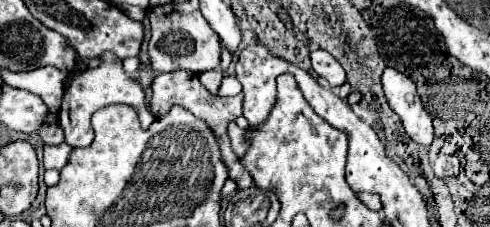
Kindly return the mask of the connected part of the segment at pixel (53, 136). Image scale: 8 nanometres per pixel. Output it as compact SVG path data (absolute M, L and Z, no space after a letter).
M44 126L42 130L42 142L44 144L60 144L64 142L64 132L60 126Z

